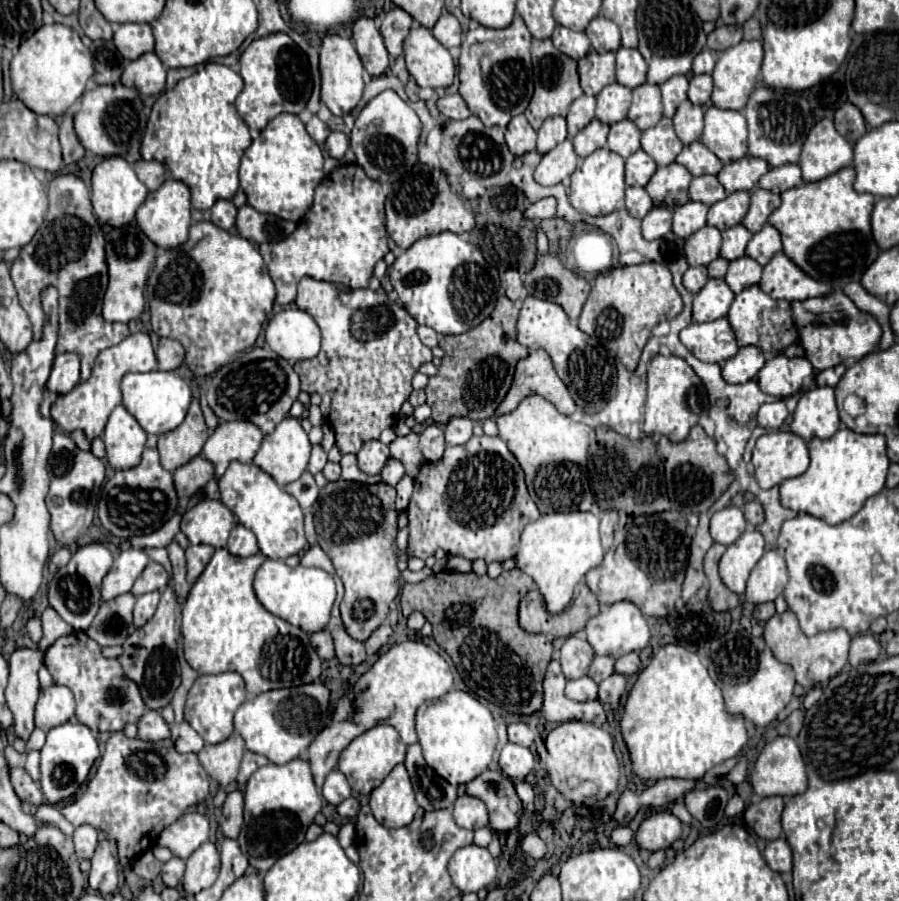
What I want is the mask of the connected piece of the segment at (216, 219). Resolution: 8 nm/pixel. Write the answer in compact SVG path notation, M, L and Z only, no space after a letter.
M216 201L212 207L212 223L222 227L222 229L232 229L236 223L236 207L232 201Z

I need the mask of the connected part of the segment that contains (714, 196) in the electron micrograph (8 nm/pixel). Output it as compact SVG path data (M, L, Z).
M714 175L694 177L690 183L690 199L706 205L714 205L716 201L726 199L726 191Z

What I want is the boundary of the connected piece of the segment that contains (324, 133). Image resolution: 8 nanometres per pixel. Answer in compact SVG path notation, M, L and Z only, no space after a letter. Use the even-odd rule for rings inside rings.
M316 115L310 119L310 123L306 125L306 131L310 133L310 137L314 139L314 141L318 141L318 143L324 143L326 141L326 137L330 135L330 129L328 129L328 125L324 123L324 121L320 121Z

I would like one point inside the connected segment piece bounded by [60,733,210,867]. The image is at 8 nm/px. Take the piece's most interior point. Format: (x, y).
(139, 788)

